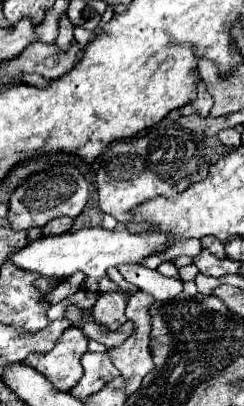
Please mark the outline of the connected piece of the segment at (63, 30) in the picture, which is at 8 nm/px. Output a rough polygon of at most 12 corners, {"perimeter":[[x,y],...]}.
{"perimeter":[[69,19],[59,21],[59,37],[55,45],[61,51],[69,49],[73,25]]}

